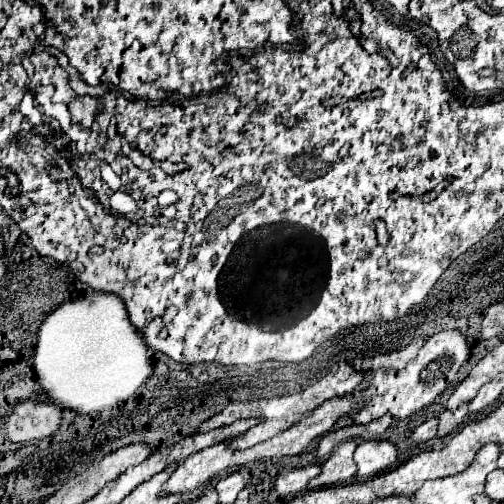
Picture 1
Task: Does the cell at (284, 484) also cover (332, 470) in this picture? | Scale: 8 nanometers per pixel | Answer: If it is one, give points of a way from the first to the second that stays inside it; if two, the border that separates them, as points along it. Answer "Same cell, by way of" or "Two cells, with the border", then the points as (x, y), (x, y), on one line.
Two cells, with the border (308, 491), (308, 483), (321, 473), (321, 463)

